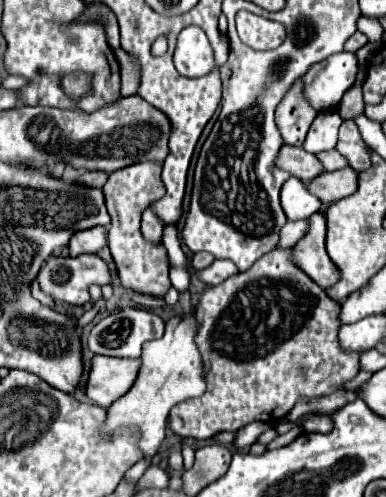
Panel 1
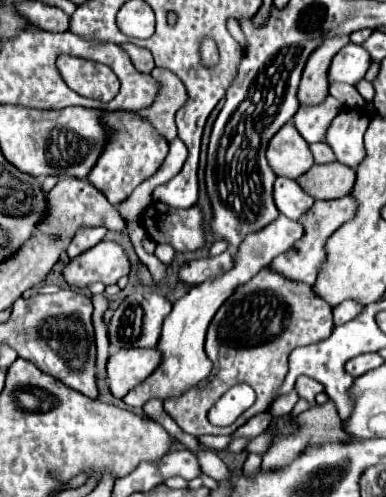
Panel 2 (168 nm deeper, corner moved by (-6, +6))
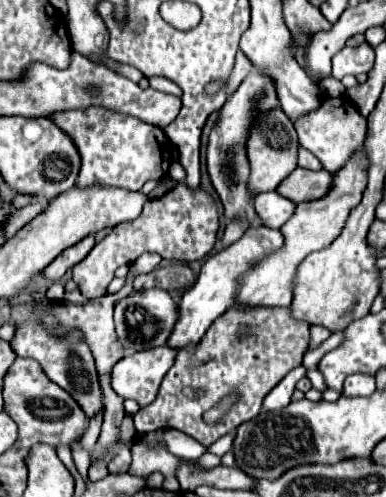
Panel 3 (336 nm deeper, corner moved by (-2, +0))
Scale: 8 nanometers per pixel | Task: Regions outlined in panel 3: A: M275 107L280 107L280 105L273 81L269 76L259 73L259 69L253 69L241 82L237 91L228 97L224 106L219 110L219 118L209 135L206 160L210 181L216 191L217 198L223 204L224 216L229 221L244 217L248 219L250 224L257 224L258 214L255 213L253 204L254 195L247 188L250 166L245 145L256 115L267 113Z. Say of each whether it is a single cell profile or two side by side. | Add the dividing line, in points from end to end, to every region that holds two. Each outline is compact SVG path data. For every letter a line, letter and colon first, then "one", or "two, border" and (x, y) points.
A: one

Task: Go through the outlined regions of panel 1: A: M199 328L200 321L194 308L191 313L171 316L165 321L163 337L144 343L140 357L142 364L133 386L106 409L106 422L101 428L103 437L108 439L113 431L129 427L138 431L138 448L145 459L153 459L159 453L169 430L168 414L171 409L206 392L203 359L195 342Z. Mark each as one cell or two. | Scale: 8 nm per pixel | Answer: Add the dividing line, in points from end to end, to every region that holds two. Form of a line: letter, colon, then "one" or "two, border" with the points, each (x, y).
A: one

